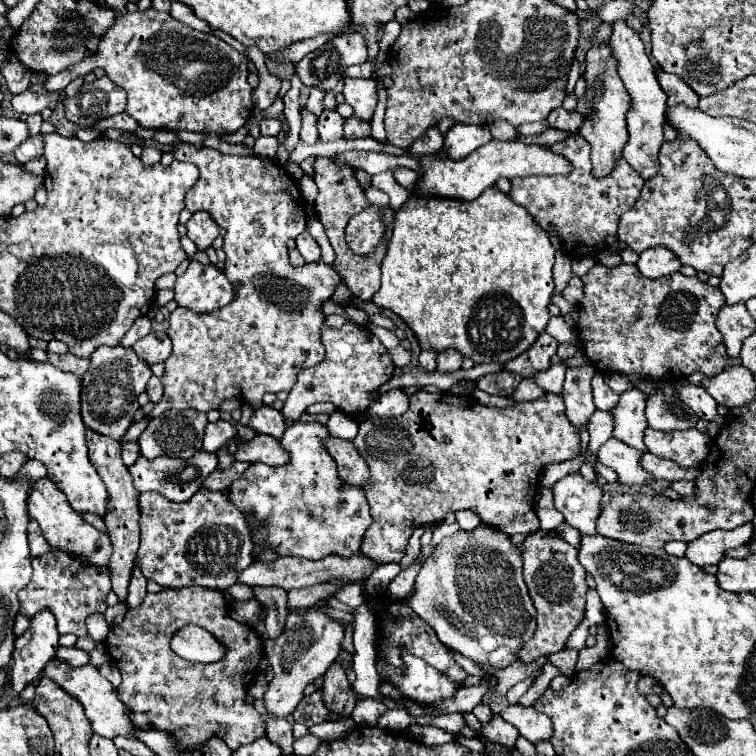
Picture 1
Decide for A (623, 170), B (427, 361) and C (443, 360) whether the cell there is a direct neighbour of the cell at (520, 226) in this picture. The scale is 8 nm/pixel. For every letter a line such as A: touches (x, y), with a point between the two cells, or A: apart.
A: touches (528, 211)
B: touches (431, 348)
C: touches (454, 347)

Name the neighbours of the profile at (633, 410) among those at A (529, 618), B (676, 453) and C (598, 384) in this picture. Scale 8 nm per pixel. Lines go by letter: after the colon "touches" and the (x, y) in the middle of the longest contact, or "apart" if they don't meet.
A: apart
B: touches (642, 439)
C: touches (616, 404)

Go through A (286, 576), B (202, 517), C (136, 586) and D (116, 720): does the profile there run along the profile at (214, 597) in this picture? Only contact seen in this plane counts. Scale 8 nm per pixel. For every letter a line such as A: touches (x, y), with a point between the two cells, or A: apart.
A: apart
B: touches (192, 586)
C: touches (140, 602)
D: touches (125, 706)

